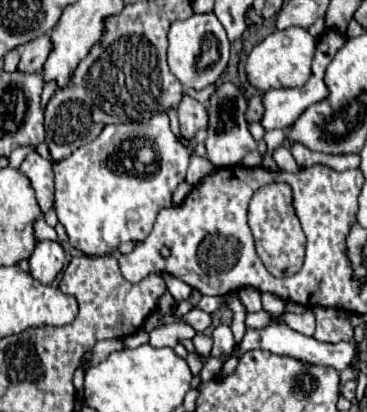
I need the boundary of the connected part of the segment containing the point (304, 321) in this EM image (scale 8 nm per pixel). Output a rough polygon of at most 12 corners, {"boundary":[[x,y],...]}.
{"boundary":[[282,314],[274,322],[286,322],[292,330],[312,336],[314,314]]}

